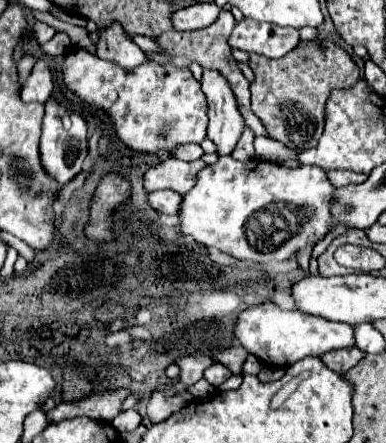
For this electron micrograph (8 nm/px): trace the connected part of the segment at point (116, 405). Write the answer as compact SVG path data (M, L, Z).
M116 389L106 393L94 393L92 397L84 397L78 401L60 401L52 411L48 411L48 419L58 423L62 419L86 415L90 419L110 423L120 413L120 407L130 393L130 389Z

